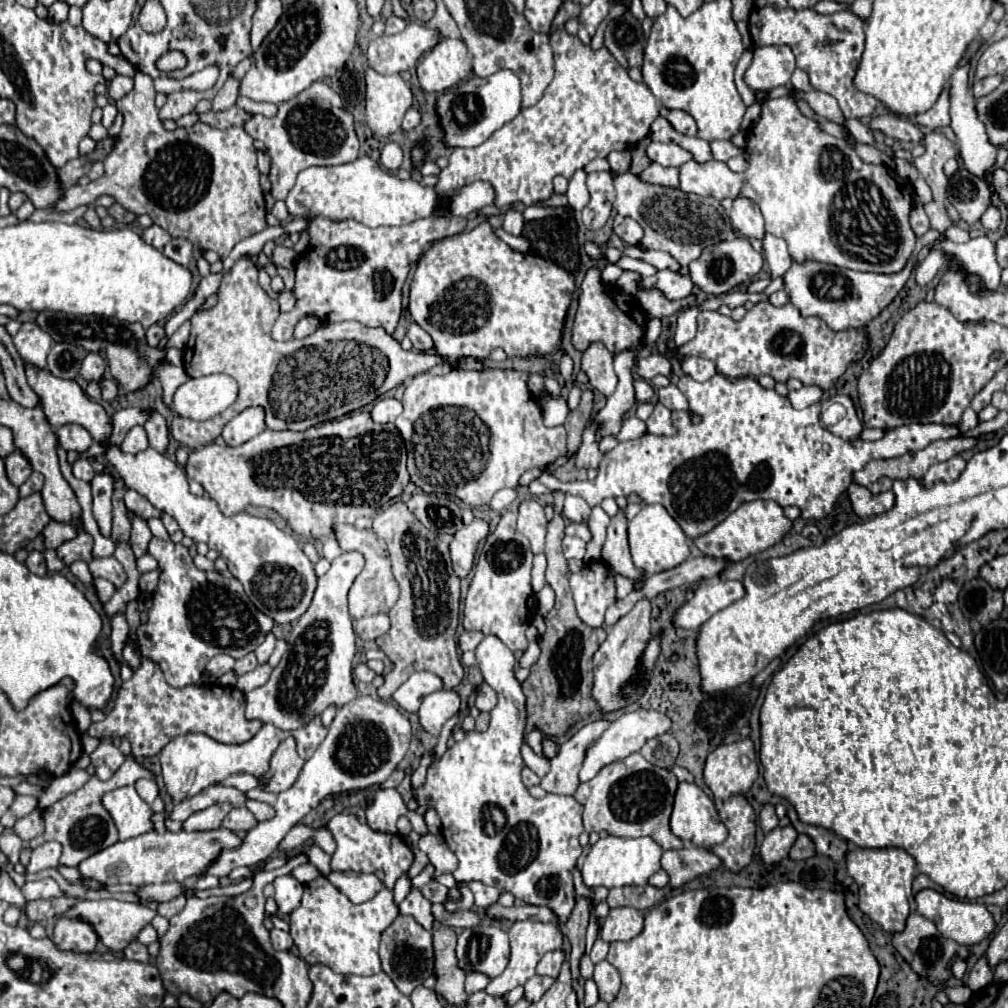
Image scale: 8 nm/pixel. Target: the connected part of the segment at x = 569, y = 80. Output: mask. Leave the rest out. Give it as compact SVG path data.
M566 30L552 32L550 44L554 48L556 74L542 100L530 108L524 108L512 122L496 130L484 144L476 148L454 148L454 152L450 154L450 164L438 176L438 194L462 188L476 180L488 180L496 190L498 208L506 208L514 202L532 206L536 202L548 200L554 194L554 176L560 174L570 180L572 174L584 168L592 158L608 156L612 150L626 150L648 136L650 124L660 114L660 104L644 82L634 82L606 48L592 50L590 46L582 44L578 36L568 34Z

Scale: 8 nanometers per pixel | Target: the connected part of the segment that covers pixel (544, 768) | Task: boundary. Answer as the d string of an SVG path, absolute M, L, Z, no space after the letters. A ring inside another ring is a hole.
M528 744L522 746L522 758L524 758L526 766L528 766L530 770L534 770L540 778L544 778L546 772L550 770L550 762L548 762L544 756L536 756Z

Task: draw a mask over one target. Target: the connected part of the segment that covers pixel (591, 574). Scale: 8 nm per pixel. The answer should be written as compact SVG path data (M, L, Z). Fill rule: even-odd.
M602 560L586 564L580 572L570 576L570 588L578 616L592 628L604 624L604 612L616 600L614 572Z

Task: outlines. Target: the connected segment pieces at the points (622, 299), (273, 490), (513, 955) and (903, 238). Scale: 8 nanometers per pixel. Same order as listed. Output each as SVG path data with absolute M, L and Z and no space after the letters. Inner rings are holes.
M598 268L588 270L582 282L578 312L572 328L572 344L580 352L584 352L592 342L598 342L598 340L604 342L612 354L618 354L624 348L640 348L644 344L644 324L646 324L644 310L640 308L634 296L624 296L614 290L612 290L612 296L606 296L606 290L600 280L600 270Z
M356 410L338 420L318 424L306 432L264 430L238 448L208 444L190 452L186 474L202 484L210 498L218 502L222 514L238 514L250 504L266 506L276 510L288 522L288 526L304 538L330 536L332 524L352 524L360 516L374 516L382 504L400 496L410 482L406 470L406 448L398 428L394 424L372 422L370 414L364 410Z
M536 920L514 922L512 928L508 930L508 936L510 936L510 962L508 962L506 970L500 976L492 978L490 984L484 988L484 992L490 994L490 996L504 996L512 988L522 986L530 976L534 976L536 964L546 952L562 948L562 932L554 922L548 922L548 924L542 924L542 922L536 922Z
M774 98L762 104L762 116L760 120L754 124L754 128L748 132L748 158L750 158L750 166L746 168L746 172L735 173L728 168L728 165L718 160L710 160L706 164L698 164L696 160L690 160L686 164L680 166L680 188L684 192L694 192L700 196L714 196L716 200L724 200L724 198L736 198L736 196L746 196L756 200L756 204L762 210L762 216L766 220L766 232L774 234L774 236L782 236L788 244L788 252L796 262L806 262L806 260L816 260L816 262L824 262L824 264L834 264L834 266L842 266L842 268L850 268L850 270L858 270L858 272L880 272L880 274L894 274L900 272L908 258L914 252L916 246L916 234L912 232L912 228L908 228L908 214L912 210L912 194L906 186L906 182L890 168L886 166L876 166L876 164L866 164L862 162L862 158L854 152L854 148L846 142L846 140L838 140L826 132L820 130L820 126L816 124L816 120L806 118L798 106L794 98Z

